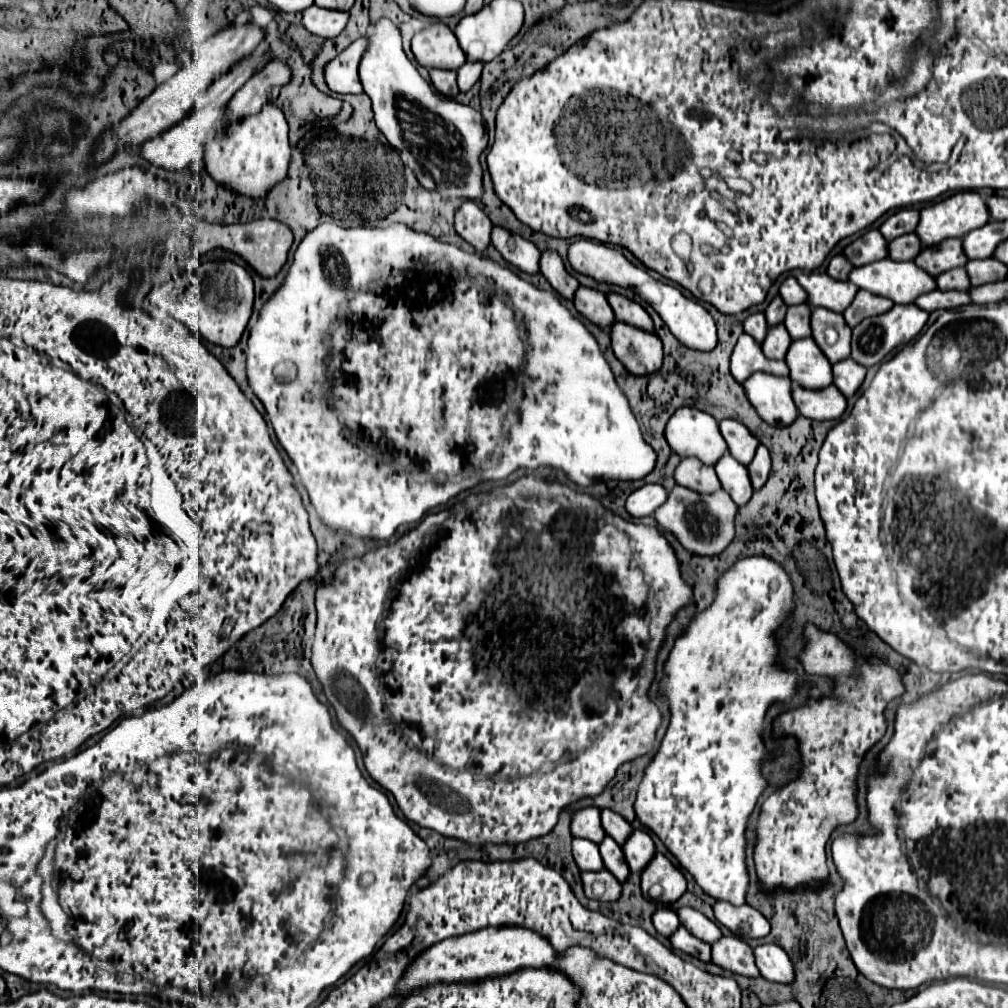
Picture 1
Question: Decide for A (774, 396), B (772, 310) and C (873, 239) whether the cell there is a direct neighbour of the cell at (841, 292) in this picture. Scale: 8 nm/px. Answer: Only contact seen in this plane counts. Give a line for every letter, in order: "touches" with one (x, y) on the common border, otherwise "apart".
A: apart
B: apart
C: apart

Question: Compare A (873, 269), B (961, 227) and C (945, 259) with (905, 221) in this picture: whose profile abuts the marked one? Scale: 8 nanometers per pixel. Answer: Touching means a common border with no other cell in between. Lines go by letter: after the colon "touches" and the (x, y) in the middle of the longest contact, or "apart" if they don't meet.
A: apart
B: touches (918, 221)
C: apart

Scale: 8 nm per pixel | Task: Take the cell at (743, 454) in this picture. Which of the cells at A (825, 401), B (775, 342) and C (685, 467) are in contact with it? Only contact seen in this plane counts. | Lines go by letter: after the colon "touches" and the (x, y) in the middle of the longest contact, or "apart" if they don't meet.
A: apart
B: apart
C: apart

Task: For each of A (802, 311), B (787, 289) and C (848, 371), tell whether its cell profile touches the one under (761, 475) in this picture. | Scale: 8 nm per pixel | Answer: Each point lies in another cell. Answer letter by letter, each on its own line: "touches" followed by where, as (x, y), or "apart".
A: apart
B: apart
C: apart

